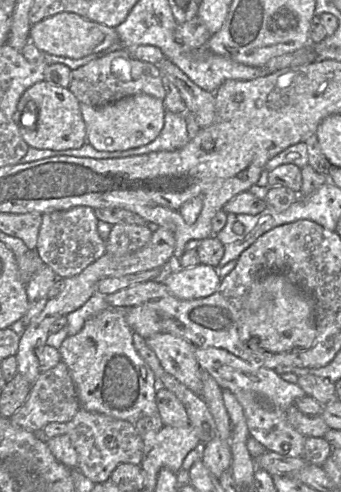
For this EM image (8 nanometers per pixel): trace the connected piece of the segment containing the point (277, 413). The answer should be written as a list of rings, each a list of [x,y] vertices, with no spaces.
[[[196,347],[196,358],[204,373],[213,377],[223,390],[232,392],[241,404],[250,436],[267,451],[286,457],[304,457],[306,437],[287,421],[287,409],[306,396],[298,384],[284,381],[274,369],[252,366],[226,350],[214,347]]]

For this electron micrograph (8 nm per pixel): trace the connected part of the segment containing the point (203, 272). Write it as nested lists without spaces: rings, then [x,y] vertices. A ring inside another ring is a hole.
[[[198,264],[186,269],[174,268],[163,283],[176,298],[193,300],[212,295],[218,289],[220,278],[214,267]]]

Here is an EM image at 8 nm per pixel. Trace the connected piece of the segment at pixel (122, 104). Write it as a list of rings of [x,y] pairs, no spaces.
[[[137,94],[116,102],[92,107],[80,103],[86,125],[87,141],[98,151],[125,151],[152,142],[164,126],[166,107],[164,101],[147,94]]]

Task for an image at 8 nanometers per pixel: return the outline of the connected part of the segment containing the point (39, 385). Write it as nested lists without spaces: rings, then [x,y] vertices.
[[[60,361],[53,368],[42,372],[31,385],[25,403],[10,418],[11,423],[24,430],[35,432],[49,423],[67,423],[81,408],[68,367]]]

